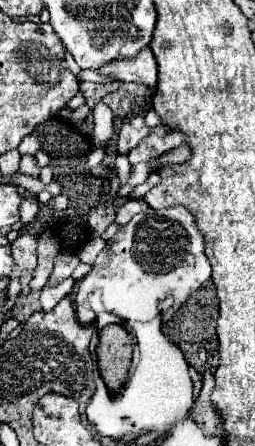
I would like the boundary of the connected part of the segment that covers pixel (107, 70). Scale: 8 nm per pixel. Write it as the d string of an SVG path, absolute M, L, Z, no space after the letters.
M146 46L134 58L118 58L118 62L108 62L96 70L100 76L116 78L120 82L138 82L144 86L154 86L158 80L158 66L152 50Z

